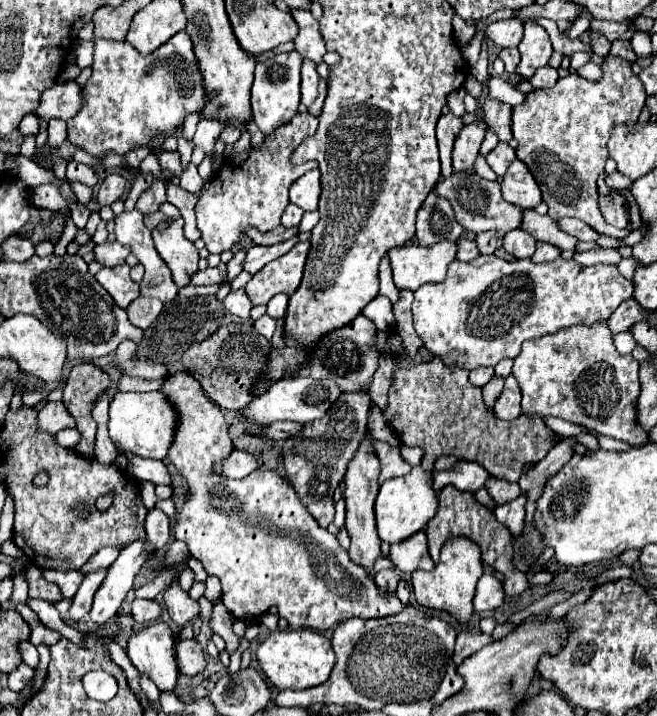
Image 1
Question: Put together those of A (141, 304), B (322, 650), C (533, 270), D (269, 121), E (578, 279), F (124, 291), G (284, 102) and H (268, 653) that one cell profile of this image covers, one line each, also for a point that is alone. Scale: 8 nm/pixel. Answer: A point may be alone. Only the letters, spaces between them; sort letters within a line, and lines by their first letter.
A
B H
C E
D G
F

